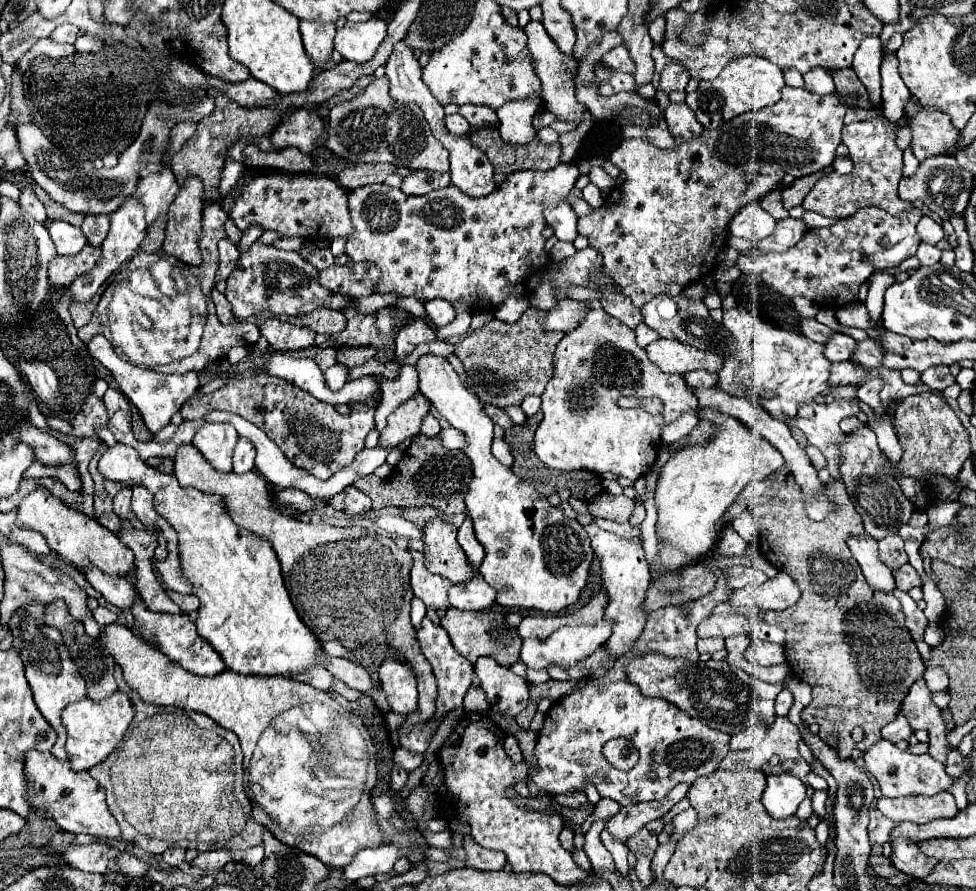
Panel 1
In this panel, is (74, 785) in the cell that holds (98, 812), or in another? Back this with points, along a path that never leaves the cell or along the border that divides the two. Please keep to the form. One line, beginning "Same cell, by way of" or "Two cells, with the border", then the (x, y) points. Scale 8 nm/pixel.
Same cell, by way of (79, 790)

